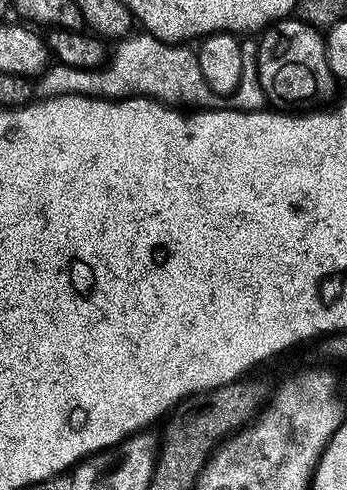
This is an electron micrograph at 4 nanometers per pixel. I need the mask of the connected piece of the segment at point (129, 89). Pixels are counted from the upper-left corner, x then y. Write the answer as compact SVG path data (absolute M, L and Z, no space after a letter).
M140 31L139 36L128 34L110 49L105 63L98 68L74 68L64 64L52 63L47 71L34 81L33 88L40 97L52 96L98 96L108 100L117 100L129 96L148 96L151 100L158 100L160 104L178 106L183 110L210 110L213 108L232 108L238 112L258 112L268 103L267 95L263 93L261 78L257 74L257 44L254 39L247 38L241 43L241 82L237 90L230 96L217 96L209 90L209 82L201 78L201 66L197 66L195 52L182 44L167 44L148 32Z

